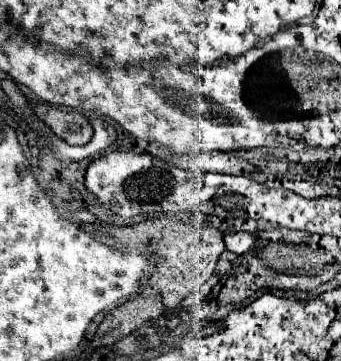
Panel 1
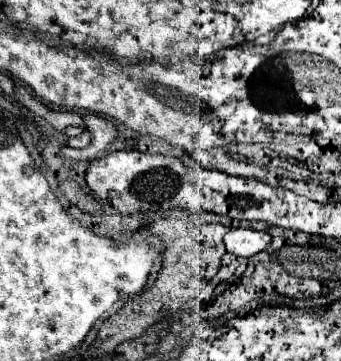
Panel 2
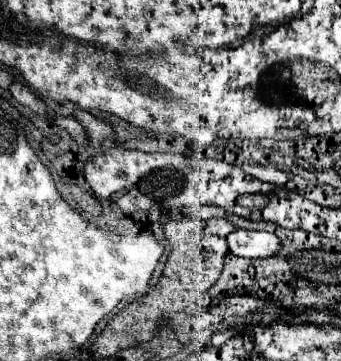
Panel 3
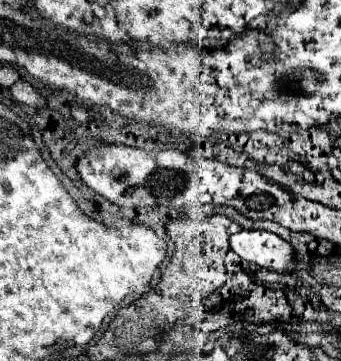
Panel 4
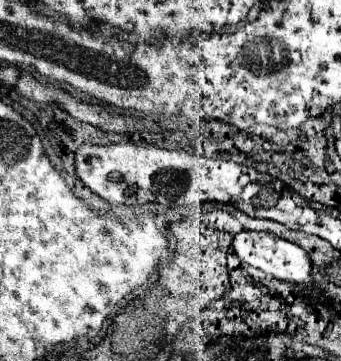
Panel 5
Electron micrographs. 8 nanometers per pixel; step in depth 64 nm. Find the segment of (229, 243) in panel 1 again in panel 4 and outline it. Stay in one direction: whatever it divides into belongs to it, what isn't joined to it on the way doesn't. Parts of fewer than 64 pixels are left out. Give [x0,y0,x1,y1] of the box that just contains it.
[230,230,298,274]

